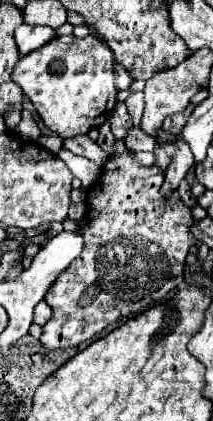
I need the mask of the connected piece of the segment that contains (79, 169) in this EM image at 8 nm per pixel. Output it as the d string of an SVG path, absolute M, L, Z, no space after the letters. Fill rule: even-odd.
M63 147L59 150L57 156L65 162L73 176L83 182L85 190L89 190L89 186L93 186L93 182L97 182L99 174L101 174L101 168L97 164L93 164L91 160L74 155Z

